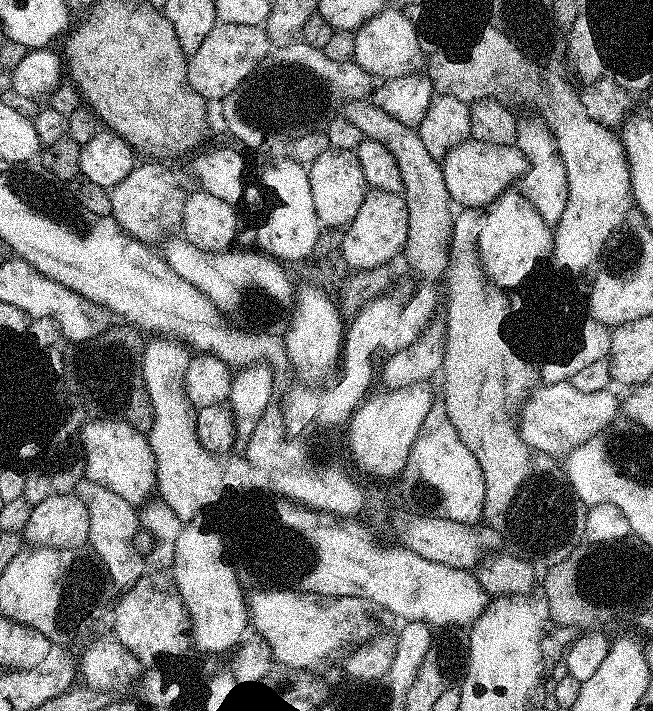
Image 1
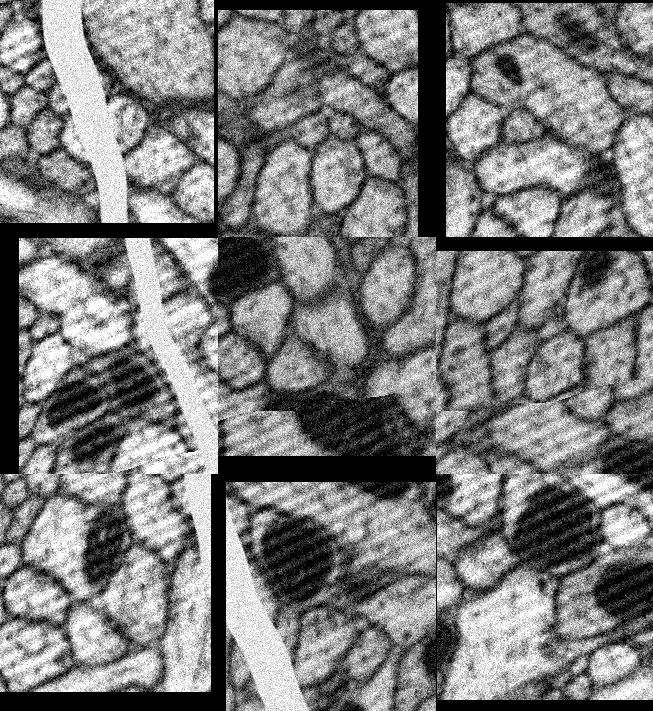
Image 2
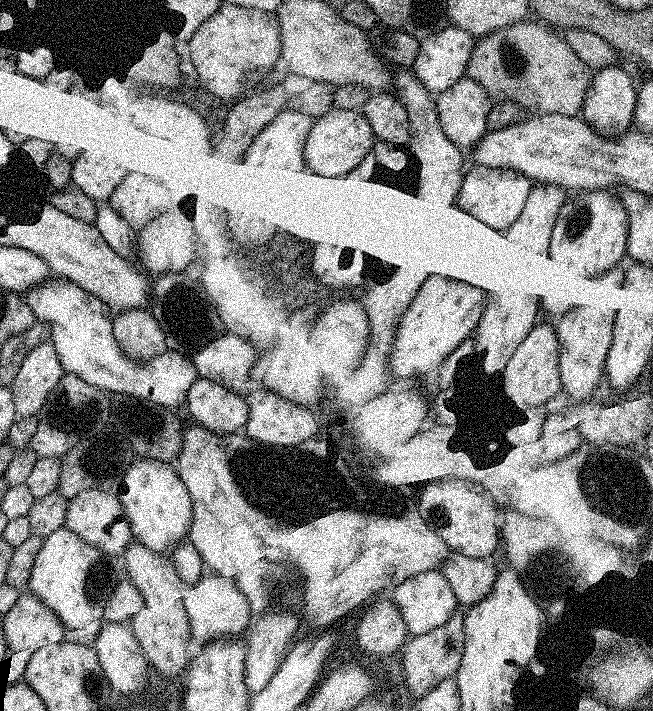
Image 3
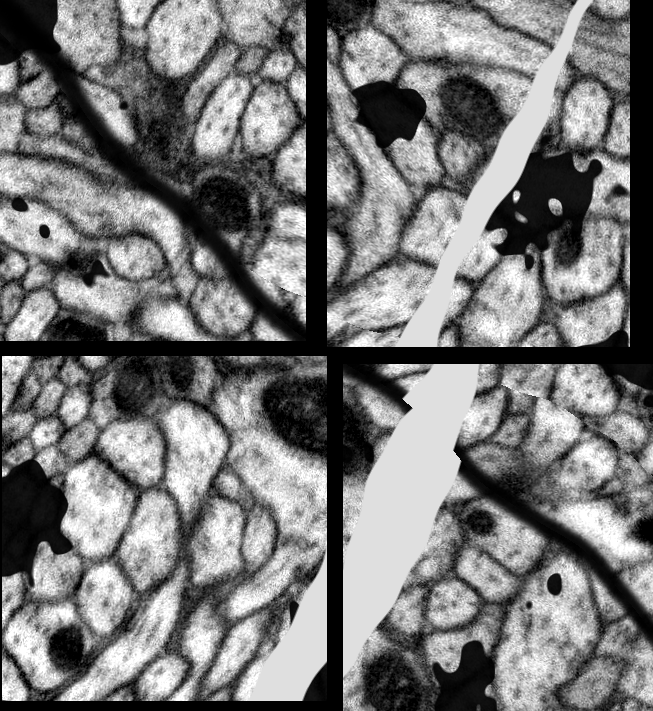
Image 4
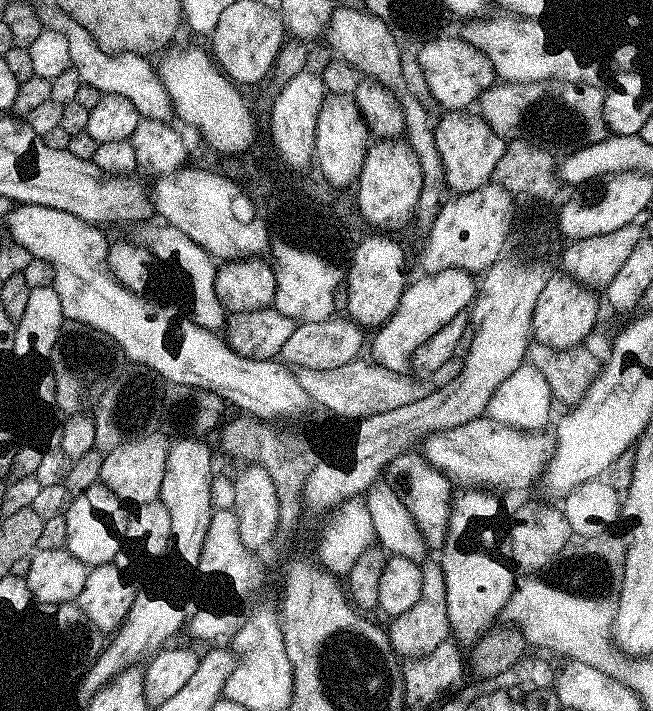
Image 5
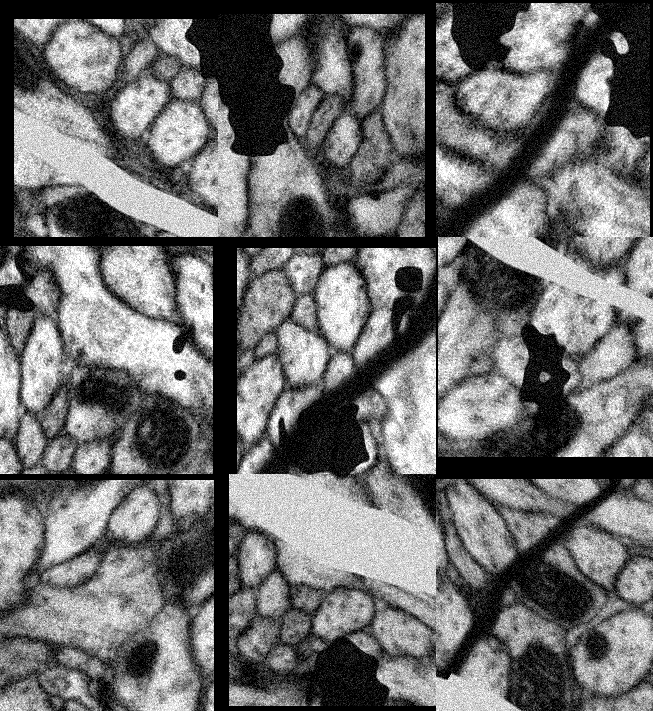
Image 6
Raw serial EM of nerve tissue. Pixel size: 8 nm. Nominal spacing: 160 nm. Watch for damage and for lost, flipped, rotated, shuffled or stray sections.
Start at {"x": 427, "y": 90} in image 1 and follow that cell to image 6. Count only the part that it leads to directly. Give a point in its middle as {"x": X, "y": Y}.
{"x": 486, "y": 534}

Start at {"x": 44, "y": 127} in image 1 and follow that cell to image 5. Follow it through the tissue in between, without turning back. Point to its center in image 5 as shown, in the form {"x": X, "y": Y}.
{"x": 49, "y": 115}

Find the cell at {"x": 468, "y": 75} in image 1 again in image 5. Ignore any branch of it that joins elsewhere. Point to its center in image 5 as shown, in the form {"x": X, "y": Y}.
{"x": 562, "y": 115}

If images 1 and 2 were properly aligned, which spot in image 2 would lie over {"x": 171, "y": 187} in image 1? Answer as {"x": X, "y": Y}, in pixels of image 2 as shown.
{"x": 181, "y": 160}

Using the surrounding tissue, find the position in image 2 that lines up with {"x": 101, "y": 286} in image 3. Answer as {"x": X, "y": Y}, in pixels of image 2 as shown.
{"x": 110, "y": 265}

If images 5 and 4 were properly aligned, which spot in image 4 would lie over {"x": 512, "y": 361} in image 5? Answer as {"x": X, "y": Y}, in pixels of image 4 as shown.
{"x": 571, "y": 434}

